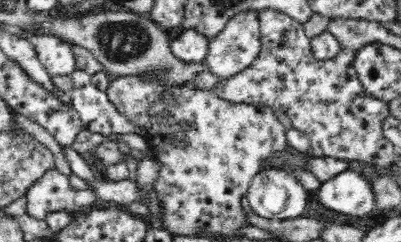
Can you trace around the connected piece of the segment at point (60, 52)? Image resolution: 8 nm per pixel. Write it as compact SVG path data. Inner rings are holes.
M31 35L27 39L51 76L71 75L77 69L72 44L68 41L50 35Z

